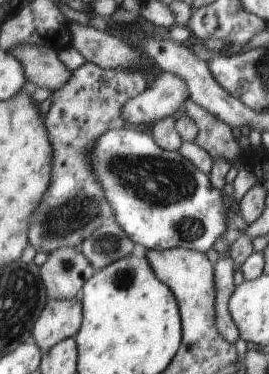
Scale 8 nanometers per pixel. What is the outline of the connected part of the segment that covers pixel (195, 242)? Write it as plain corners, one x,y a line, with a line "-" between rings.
134,128
107,130
95,142
89,153
92,175
96,175
105,190
108,205
113,208
114,222
133,240
134,244
145,249
166,250
174,247
184,247
201,253
206,253
233,223
229,222
229,208
226,206
223,194
214,187
204,171
198,170
178,151
165,151
156,144
151,133
143,133

